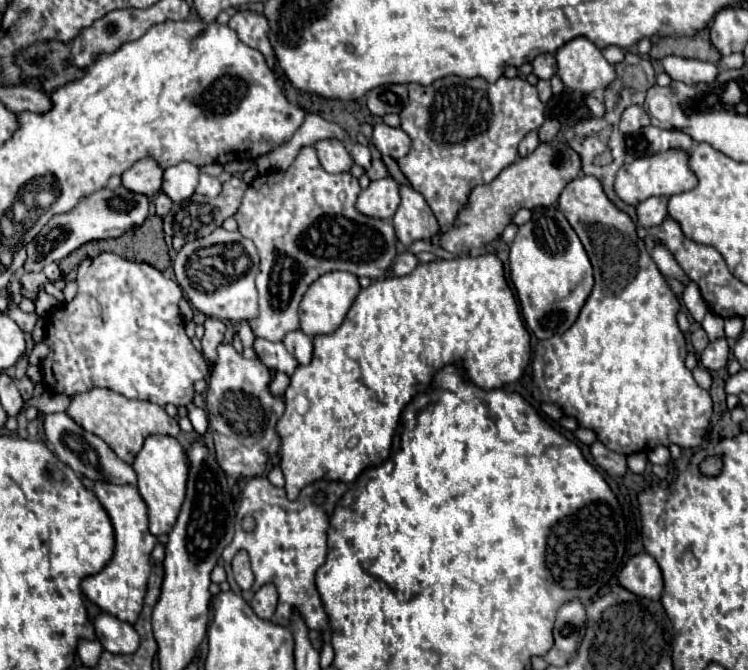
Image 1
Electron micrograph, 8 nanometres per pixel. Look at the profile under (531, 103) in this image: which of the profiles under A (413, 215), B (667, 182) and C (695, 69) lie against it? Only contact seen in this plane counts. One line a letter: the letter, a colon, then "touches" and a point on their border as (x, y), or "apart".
A: touches (428, 205)
B: apart
C: apart

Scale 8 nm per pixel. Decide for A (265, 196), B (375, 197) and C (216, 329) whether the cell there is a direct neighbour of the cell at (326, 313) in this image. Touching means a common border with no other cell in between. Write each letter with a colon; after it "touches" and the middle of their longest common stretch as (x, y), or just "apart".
A: touches (316, 280)
B: apart
C: apart

